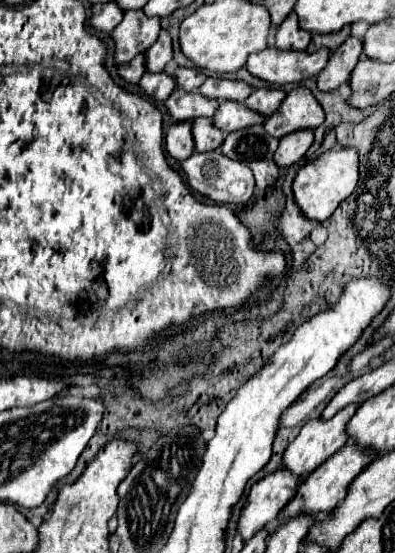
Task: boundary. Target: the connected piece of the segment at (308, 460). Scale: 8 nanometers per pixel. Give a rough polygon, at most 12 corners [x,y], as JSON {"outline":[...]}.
{"outline":[[357,405],[329,421],[307,421],[285,449],[283,469],[311,475],[347,443],[343,423]]}

